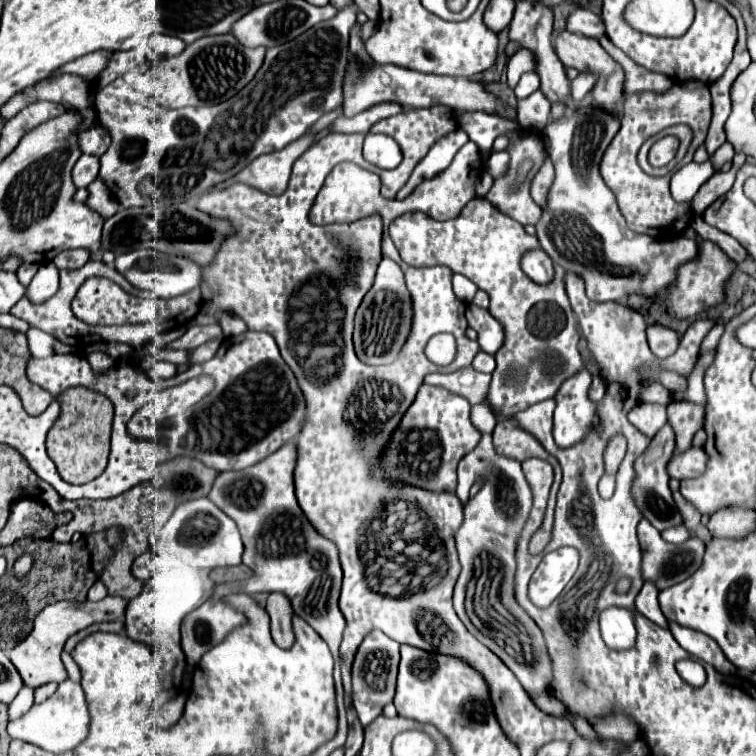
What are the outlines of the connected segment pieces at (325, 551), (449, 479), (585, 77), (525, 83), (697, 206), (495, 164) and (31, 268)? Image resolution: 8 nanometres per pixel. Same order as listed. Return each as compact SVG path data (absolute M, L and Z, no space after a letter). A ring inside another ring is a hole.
M286 443L276 453L266 457L264 461L242 469L242 471L226 471L218 473L208 499L216 503L230 519L236 521L244 555L242 563L252 569L252 577L242 581L242 591L260 591L260 593L284 593L296 615L300 615L330 647L330 651L338 651L334 657L333 670L337 704L344 704L340 699L340 689L343 689L340 671L340 641L344 615L338 609L338 597L342 587L342 569L338 563L336 545L314 531L306 515L302 513L296 495L294 495L294 473L296 467L296 445ZM322 581L324 593L324 615L312 615L312 605L308 605L308 597L314 589L314 583Z
M422 385L378 457L378 463L370 469L370 475L384 483L404 483L436 493L454 491L456 465L478 445L478 441L480 431L470 423L470 403L442 387Z
M580 73L580 75L570 83L572 97L574 97L574 99L584 99L584 95L590 93L590 89L594 87L594 81L596 81L596 75L592 75L592 73Z
M524 73L522 79L518 81L518 85L514 87L516 99L526 99L528 95L532 95L536 89L540 87L540 79L536 73Z
M734 163L734 167L728 171L728 173L714 173L700 189L698 193L694 195L692 199L692 211L694 213L704 213L704 209L708 205L712 205L718 197L722 197L724 193L730 191L732 183L734 183L734 177L736 177L736 171L738 171L738 163Z
M506 151L492 153L492 157L489 157L488 160L488 173L490 173L494 179L500 179L500 177L506 175L508 163L510 163L510 155L508 155Z
M24 263L24 265L16 271L18 281L20 281L24 287L28 287L28 283L32 281L32 277L34 277L36 271L38 271L38 265L36 265L36 263Z

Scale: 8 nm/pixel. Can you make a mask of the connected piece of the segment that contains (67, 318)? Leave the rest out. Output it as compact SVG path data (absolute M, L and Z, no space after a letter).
M90 259L84 267L76 269L76 271L60 271L60 287L56 291L56 295L52 299L46 299L44 303L30 303L30 299L24 295L14 307L12 307L12 315L24 319L26 323L30 323L32 327L38 327L46 333L50 333L52 337L56 337L58 341L62 343L68 343L72 347L86 347L86 345L92 345L92 343L102 343L102 341L116 341L116 343L130 343L130 333L128 333L128 325L110 325L110 327L94 327L94 325L88 325L84 321L80 321L78 317L74 317L72 309L70 309L70 303L78 291L78 287L90 279L90 277L106 277L106 279L112 279L116 281L124 291L136 291L114 267L108 267L106 263L102 263L100 259Z

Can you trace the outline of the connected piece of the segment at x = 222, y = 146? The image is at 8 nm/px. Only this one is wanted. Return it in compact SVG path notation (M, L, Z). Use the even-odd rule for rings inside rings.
M354 7L342 9L334 19L316 23L296 39L266 51L264 63L256 77L238 91L232 99L212 107L164 109L152 99L136 93L122 77L96 93L96 113L100 125L106 125L112 135L110 149L100 157L100 179L112 191L122 207L168 205L172 201L190 201L200 197L206 189L224 183L240 173L252 159L284 149L288 143L302 137L324 113L342 103L342 81L348 67L348 33L356 23Z

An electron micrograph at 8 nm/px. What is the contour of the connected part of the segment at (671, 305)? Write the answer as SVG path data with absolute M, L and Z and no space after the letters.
M704 241L702 249L700 249L700 257L688 261L686 265L682 265L678 271L678 279L676 285L670 287L670 295L666 297L666 305L668 311L680 319L690 317L700 313L706 307L718 305L724 299L724 283L726 279L732 275L736 263L712 241Z

